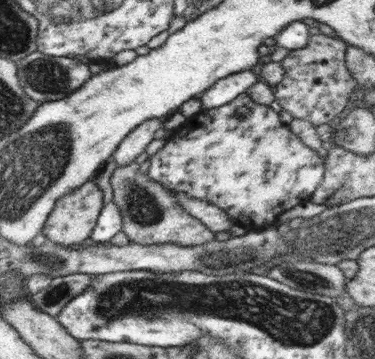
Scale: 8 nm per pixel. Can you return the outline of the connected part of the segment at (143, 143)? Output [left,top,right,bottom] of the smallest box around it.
[112,120,162,166]

